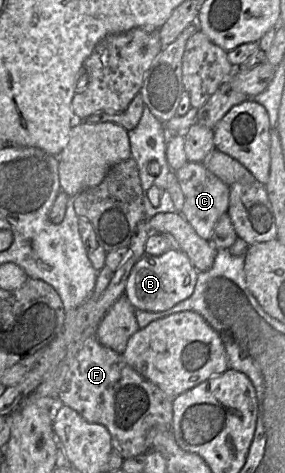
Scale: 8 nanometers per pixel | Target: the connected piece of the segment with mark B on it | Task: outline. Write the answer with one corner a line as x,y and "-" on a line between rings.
170,248
157,256
144,254
131,269
124,295
136,309
149,312
164,311
193,293
198,272
189,257
179,249

